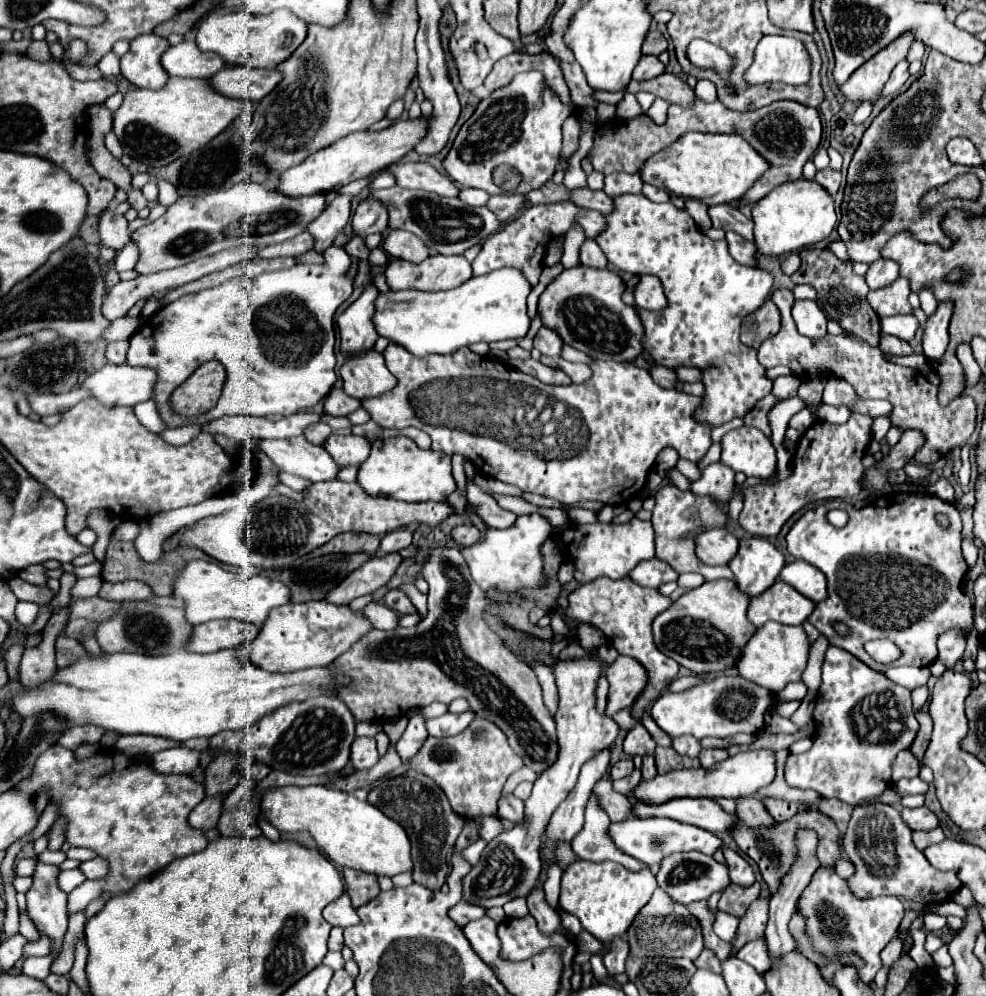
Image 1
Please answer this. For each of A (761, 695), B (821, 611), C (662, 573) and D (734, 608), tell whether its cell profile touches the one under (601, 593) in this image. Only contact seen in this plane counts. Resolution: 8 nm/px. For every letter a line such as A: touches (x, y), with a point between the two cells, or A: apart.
A: touches (652, 704)
B: apart
C: touches (639, 584)
D: touches (654, 641)

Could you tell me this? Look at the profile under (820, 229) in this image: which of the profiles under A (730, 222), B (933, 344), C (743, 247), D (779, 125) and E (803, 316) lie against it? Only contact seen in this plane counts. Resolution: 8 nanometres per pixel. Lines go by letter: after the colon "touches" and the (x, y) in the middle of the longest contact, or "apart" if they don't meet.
A: touches (753, 229)
B: apart
C: touches (756, 248)
D: touches (774, 188)
E: apart

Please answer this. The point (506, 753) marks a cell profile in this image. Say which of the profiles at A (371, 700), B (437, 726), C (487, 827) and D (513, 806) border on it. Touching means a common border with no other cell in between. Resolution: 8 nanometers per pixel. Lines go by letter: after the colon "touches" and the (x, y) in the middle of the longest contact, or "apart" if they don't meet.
A: touches (505, 735)
B: touches (453, 734)
C: touches (484, 816)
D: touches (497, 805)

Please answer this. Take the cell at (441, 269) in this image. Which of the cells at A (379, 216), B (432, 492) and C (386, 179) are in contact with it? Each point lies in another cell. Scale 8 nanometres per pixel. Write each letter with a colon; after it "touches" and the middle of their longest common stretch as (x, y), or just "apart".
A: apart
B: apart
C: apart

